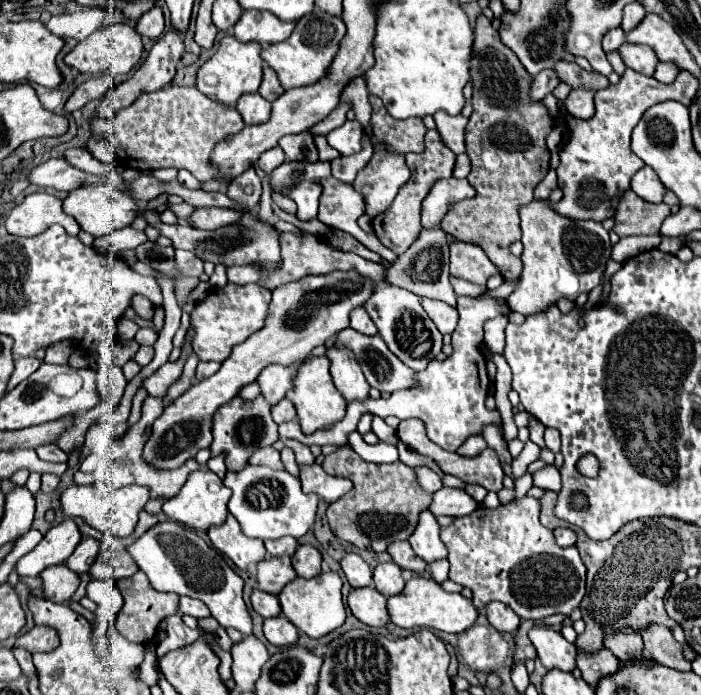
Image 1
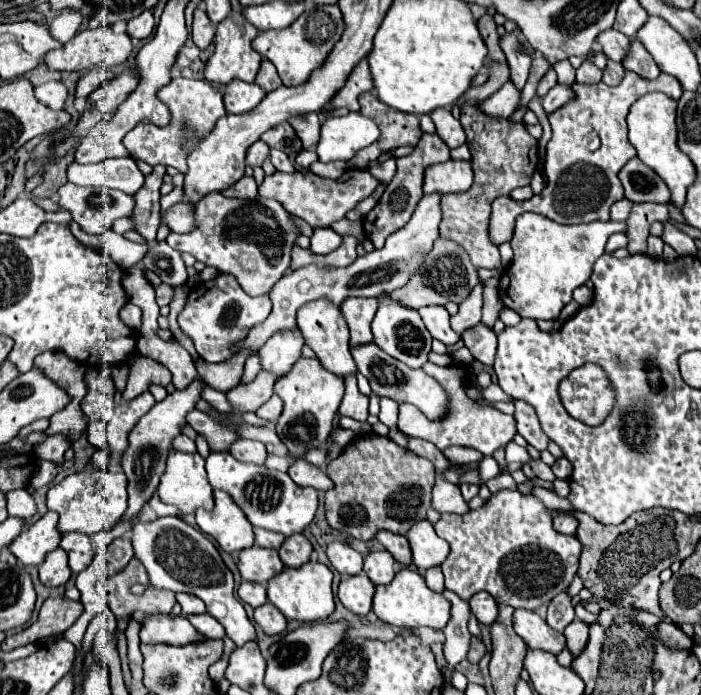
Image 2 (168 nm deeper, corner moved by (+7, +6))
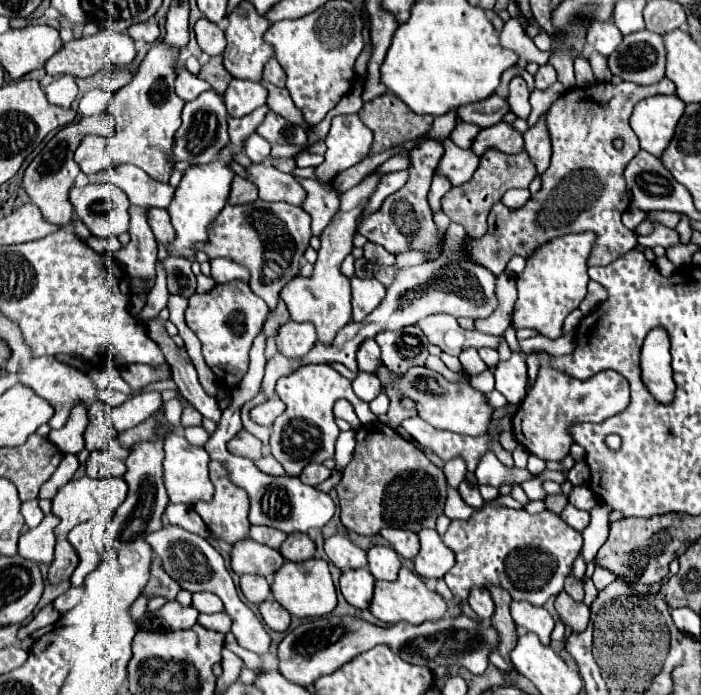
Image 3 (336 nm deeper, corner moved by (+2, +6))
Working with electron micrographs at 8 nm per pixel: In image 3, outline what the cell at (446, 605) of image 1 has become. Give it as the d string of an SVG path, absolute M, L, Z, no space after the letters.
M400 568L400 576L394 582L376 582L374 588L374 598L370 602L370 612L388 624L396 624L400 620L406 620L410 624L422 624L422 622L436 622L440 618L444 618L448 614L448 606L444 602L444 598L440 594L436 594L434 590L430 590L424 580L408 570L408 568Z

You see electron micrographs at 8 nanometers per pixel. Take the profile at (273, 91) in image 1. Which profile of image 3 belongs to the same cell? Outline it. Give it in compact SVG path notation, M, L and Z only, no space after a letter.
M270 58L270 62L266 62L262 80L264 80L264 82L270 82L270 84L274 84L274 86L284 86L286 74L284 74L284 70L282 70L282 66L278 64L276 58Z

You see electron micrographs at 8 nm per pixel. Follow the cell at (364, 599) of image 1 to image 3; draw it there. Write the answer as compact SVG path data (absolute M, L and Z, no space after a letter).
M368 568L348 570L340 578L340 592L348 604L368 610L368 604L374 594L374 576L370 576Z

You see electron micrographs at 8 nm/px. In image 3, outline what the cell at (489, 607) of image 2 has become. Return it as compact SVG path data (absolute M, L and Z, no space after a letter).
M474 588L474 590L470 590L468 604L470 604L470 608L472 608L484 622L488 622L488 620L492 618L492 614L494 614L494 600L492 600L488 588Z

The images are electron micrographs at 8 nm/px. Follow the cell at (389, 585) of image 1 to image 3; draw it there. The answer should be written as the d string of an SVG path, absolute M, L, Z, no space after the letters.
M372 546L368 550L368 570L376 580L396 580L400 556L390 546Z

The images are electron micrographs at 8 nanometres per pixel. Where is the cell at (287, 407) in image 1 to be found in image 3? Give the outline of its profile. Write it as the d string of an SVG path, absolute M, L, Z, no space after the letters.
M274 396L274 398L270 398L270 400L266 400L266 402L258 404L258 406L254 406L254 408L250 410L250 418L252 418L252 422L256 422L256 424L260 424L260 426L272 426L272 422L274 422L282 412L284 412L282 400L280 400L278 396Z

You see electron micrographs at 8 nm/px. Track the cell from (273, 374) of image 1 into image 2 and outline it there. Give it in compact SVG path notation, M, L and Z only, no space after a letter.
M299 328L281 330L281 332L273 334L259 348L261 366L269 372L275 372L277 376L283 376L291 368L291 364L295 364L301 358L303 344L305 344L305 340L303 340Z

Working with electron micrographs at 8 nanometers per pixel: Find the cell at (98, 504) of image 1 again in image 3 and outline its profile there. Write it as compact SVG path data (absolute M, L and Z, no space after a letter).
M84 476L78 480L70 480L52 498L52 512L60 518L60 524L54 528L54 534L58 538L66 538L66 534L80 522L112 518L114 512L118 510L118 506L124 502L126 490L128 490L128 486L126 486L124 478L90 478L90 476Z

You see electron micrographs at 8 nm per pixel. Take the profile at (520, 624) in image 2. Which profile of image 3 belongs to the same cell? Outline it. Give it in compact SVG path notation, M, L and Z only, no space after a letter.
M514 600L510 604L510 612L512 612L514 622L520 628L534 632L544 646L550 646L550 640L552 640L550 636L554 630L554 618L544 608L536 608L528 602L516 602Z

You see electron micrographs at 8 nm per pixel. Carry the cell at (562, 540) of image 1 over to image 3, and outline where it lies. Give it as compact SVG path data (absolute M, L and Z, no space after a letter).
M568 504L568 506L562 510L560 518L562 518L568 526L572 526L574 530L578 530L578 532L582 532L582 530L588 526L588 522L590 522L590 514L588 514L586 510L574 508L572 504Z

